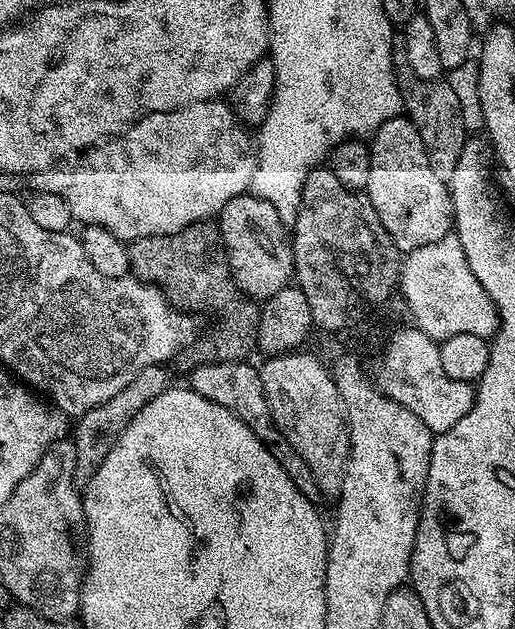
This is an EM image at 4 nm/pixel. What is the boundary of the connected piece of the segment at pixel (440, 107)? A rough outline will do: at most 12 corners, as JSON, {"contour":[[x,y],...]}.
{"contour":[[394,55],[406,117],[437,173],[449,176],[469,137],[459,94]]}

